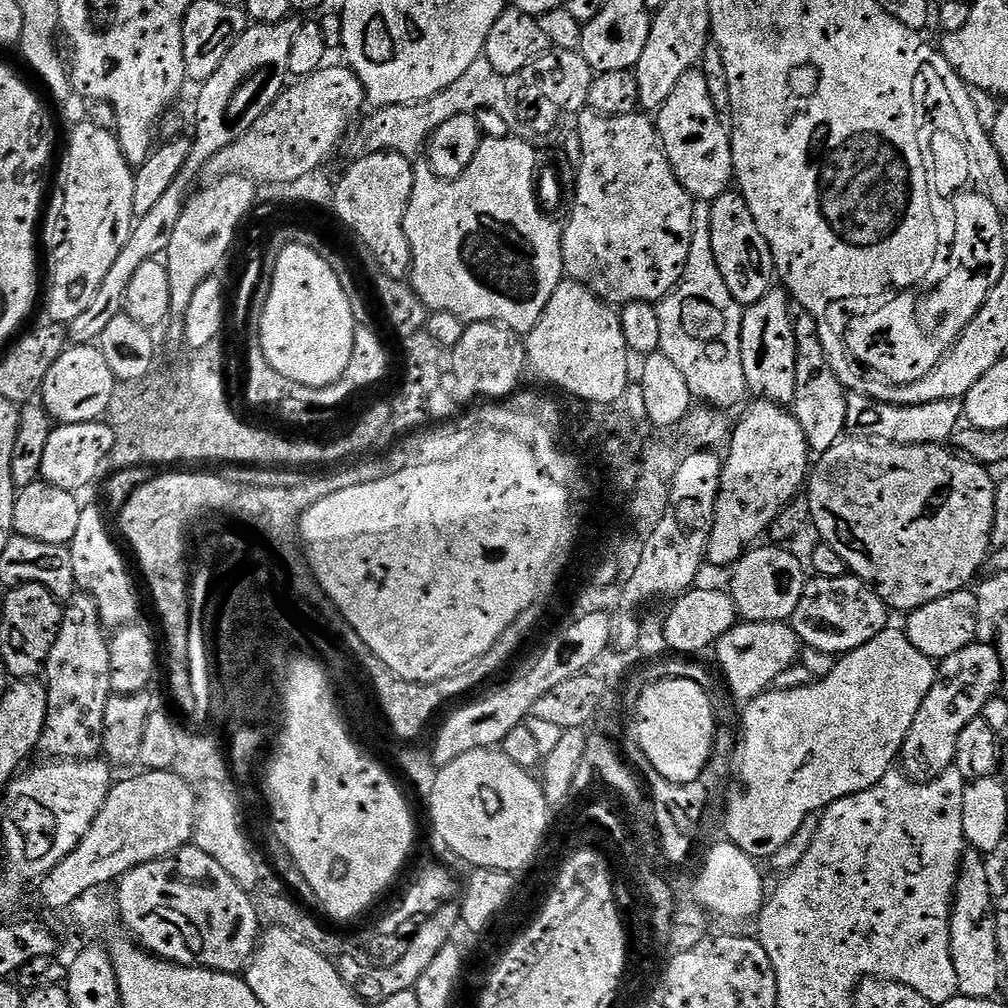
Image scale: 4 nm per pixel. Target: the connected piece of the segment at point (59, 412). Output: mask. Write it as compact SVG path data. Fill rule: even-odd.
M95 343L72 344L50 366L38 396L56 424L96 422L107 417L110 398L114 398L117 387L116 375Z

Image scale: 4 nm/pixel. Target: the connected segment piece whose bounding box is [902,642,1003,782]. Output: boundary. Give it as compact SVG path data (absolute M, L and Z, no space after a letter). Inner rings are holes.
M977 642L950 654L950 658L939 661L936 681L930 686L930 694L922 702L908 736L904 740L902 753L903 771L917 782L933 780L956 763L956 739L960 731L974 718L974 710L980 710L990 694L1001 691L1003 679L1002 662L997 649L988 642Z

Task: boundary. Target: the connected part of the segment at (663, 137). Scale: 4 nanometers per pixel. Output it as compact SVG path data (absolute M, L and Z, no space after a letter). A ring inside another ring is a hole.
M693 70L678 78L670 98L660 108L654 123L660 134L660 145L676 175L677 185L700 202L711 202L729 191L734 184L732 171L732 137L720 121L721 109L710 98L703 71Z

